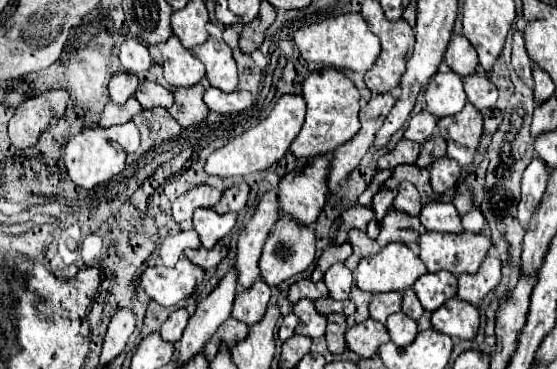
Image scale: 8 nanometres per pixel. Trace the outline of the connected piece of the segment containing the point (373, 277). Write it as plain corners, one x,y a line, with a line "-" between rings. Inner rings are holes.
400,242
386,244
376,256
362,258
356,268
356,286
366,292
406,290
426,274
420,258

